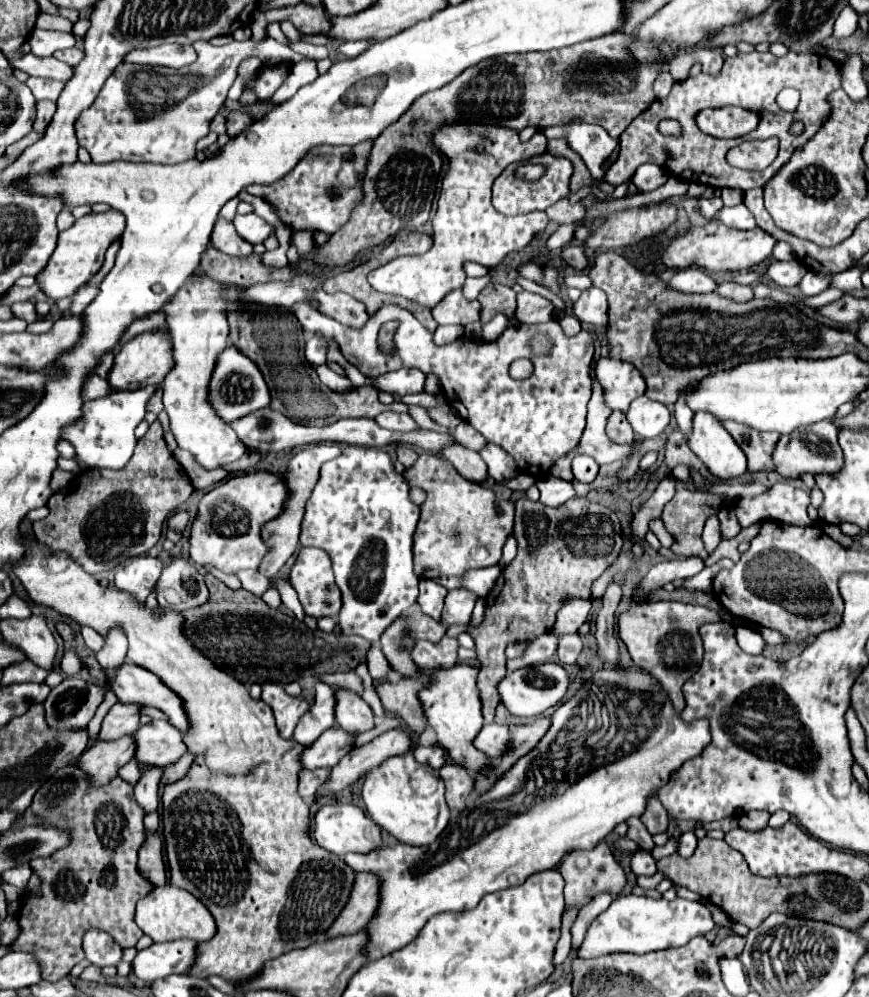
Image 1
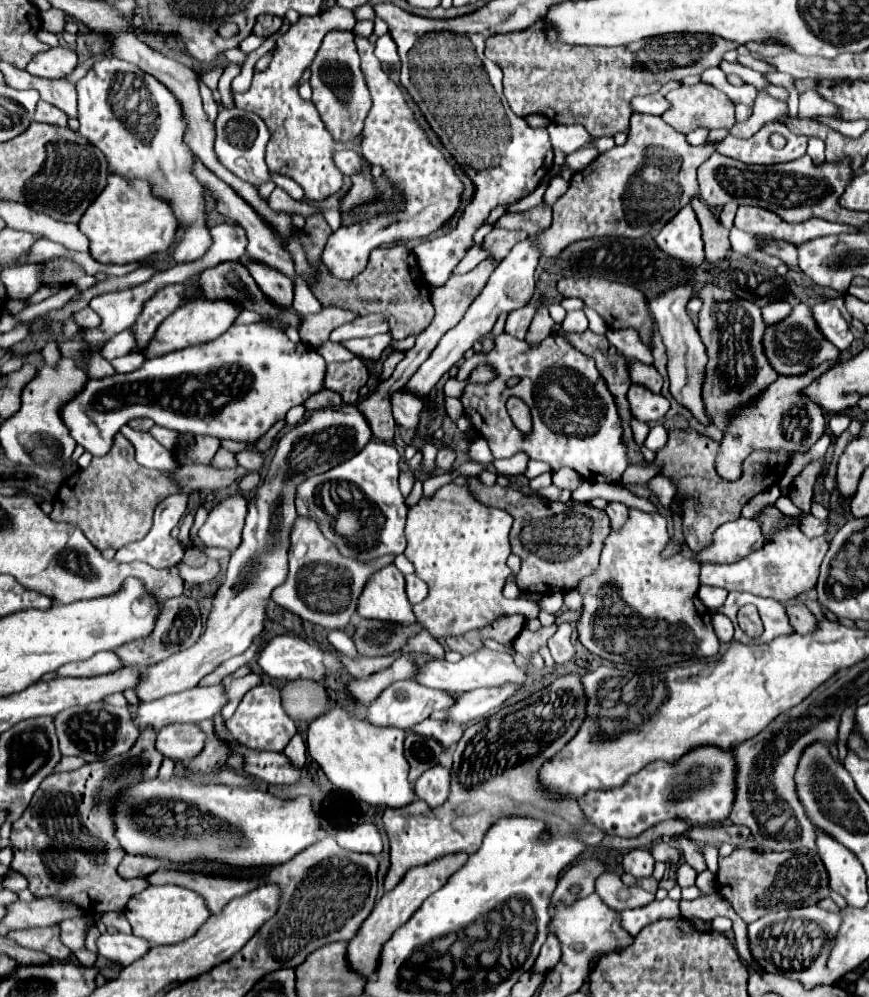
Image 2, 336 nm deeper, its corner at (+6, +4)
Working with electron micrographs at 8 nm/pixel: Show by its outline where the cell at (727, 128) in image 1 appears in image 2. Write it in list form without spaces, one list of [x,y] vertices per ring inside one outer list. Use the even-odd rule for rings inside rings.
[[[657,92],[649,96],[635,96],[631,100],[631,110],[633,114],[655,114],[661,116],[669,108],[669,102]]]

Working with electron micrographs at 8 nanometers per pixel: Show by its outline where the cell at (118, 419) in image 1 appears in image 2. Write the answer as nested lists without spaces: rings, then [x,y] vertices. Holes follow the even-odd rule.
[[[263,322],[247,326],[235,324],[211,342],[187,346],[157,358],[149,358],[135,372],[115,374],[101,380],[87,380],[79,394],[65,402],[59,414],[73,440],[93,456],[105,456],[111,450],[113,436],[119,432],[119,428],[131,418],[139,416],[147,416],[155,424],[177,430],[181,434],[209,435],[255,446],[257,440],[277,420],[285,418],[289,408],[303,404],[311,394],[323,388],[323,376],[325,362],[323,358],[319,358],[315,348],[303,342],[293,344],[279,328],[267,326]]]

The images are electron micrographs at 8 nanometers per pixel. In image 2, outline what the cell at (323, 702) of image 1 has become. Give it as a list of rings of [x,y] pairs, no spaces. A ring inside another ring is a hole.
[[[295,734],[293,740],[287,744],[287,748],[283,750],[283,754],[289,758],[291,766],[295,766],[297,770],[301,770],[305,766],[305,758],[307,758],[307,748],[305,742],[301,738],[301,734]]]

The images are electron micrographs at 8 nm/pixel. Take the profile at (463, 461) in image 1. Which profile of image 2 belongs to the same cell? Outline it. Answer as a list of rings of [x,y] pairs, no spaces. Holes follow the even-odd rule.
[[[395,390],[391,394],[391,408],[395,420],[405,428],[417,428],[419,426],[419,414],[423,410],[423,402],[415,398],[413,394],[407,394],[403,390]]]

